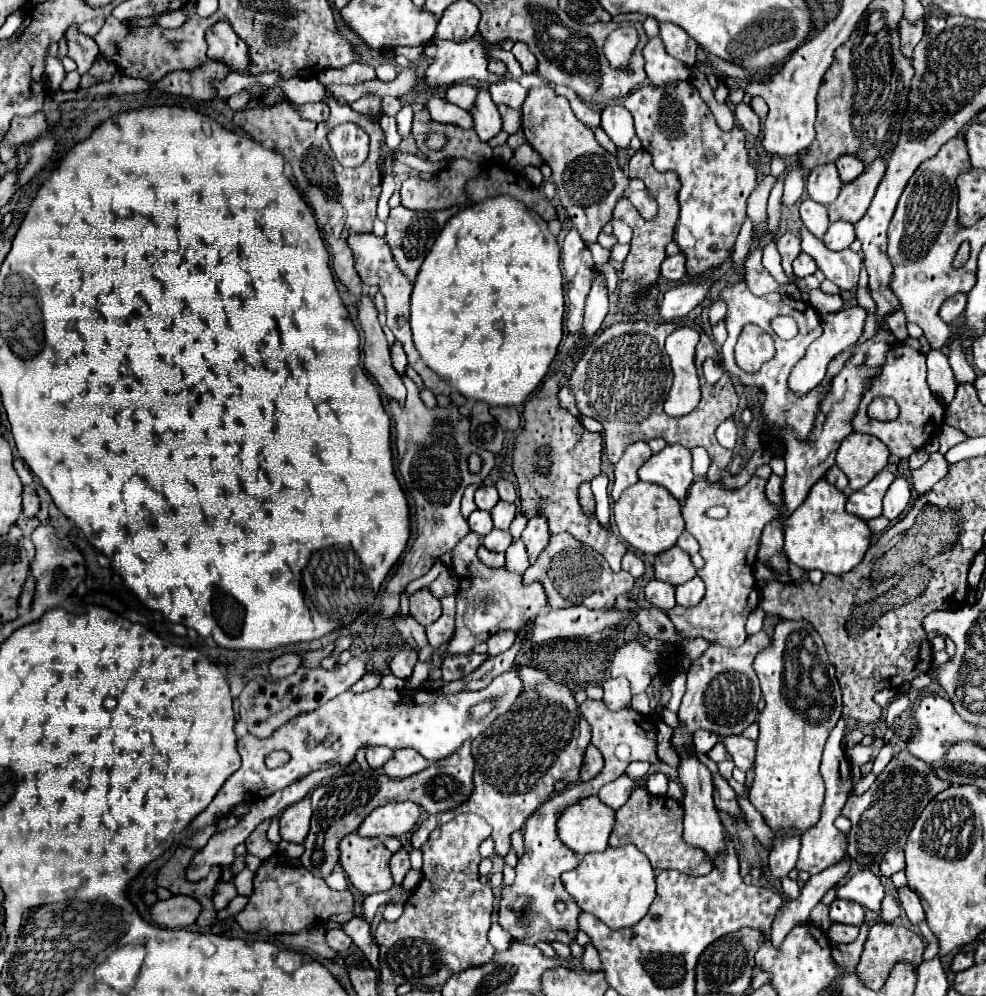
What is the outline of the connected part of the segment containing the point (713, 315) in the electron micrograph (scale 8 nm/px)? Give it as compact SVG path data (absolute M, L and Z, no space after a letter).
M713 302L709 308L709 324L715 326L719 320L723 320L725 314L725 304L723 302Z

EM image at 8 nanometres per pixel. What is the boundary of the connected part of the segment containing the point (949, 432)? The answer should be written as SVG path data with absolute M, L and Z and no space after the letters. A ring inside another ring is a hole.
M947 424L941 426L941 430L939 430L939 450L941 450L943 454L945 454L951 446L955 446L955 444L959 444L959 442L963 442L963 440L967 440L967 436L965 436L961 430L951 428L951 426L947 426Z

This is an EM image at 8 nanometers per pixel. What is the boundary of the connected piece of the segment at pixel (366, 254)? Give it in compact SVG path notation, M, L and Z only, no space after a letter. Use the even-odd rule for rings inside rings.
M353 232L347 242L349 242L349 248L353 250L355 270L357 270L357 274L361 276L361 282L363 282L363 284L369 284L369 286L379 284L379 288L381 288L381 292L383 292L383 296L385 296L385 302L387 302L387 326L391 328L391 332L395 334L395 338L401 340L403 350L405 350L405 354L407 354L409 366L423 378L423 384L425 384L427 388L431 388L435 394L449 394L449 384L447 384L445 380L441 380L431 368L427 368L427 366L421 362L421 358L419 358L419 354L417 354L417 350L415 350L415 346L413 346L411 328L409 328L409 296L411 296L413 282L397 268L397 262L393 260L393 254L391 254L389 244L387 244L383 238L375 236L373 232Z

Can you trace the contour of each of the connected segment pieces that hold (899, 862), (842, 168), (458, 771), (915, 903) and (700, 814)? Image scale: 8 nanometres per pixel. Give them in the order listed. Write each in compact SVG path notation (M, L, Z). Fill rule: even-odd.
M889 850L885 856L883 856L883 862L881 862L881 874L883 876L891 876L899 870L905 868L905 854L903 850Z
M845 154L845 156L841 156L837 160L837 170L839 170L839 178L843 180L843 184L849 184L865 170L865 166L857 156Z
M465 742L461 750L455 752L453 756L433 762L423 772L409 776L405 780L389 780L381 770L375 770L375 772L357 770L357 772L333 778L311 792L313 822L303 842L305 852L301 856L301 862L315 876L327 878L333 872L335 864L339 862L341 838L351 832L357 832L357 828L367 818L367 814L371 814L377 806L383 806L387 802L397 802L397 800L399 802L411 800L411 802L417 802L427 814L441 814L469 800L471 790L473 790L473 756L471 756L469 742Z
M907 886L899 888L899 900L901 900L901 906L903 906L907 918L911 920L911 924L919 924L919 922L925 920L925 912L923 912L921 900L913 894L913 890L909 890Z
M683 750L679 752L679 758L681 758L681 764L677 768L677 776L679 776L679 782L685 790L685 800L683 800L683 808L685 808L685 842L691 844L691 846L699 846L703 848L709 856L717 856L725 842L723 842L723 824L719 820L719 814L717 814L717 808L713 804L713 780L711 780L711 772L709 768L699 762L697 756L693 756L689 750Z

